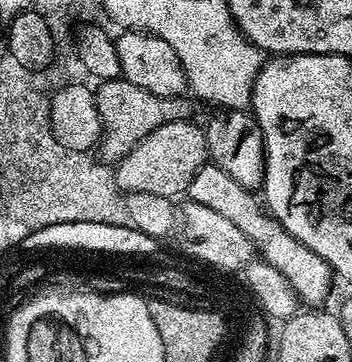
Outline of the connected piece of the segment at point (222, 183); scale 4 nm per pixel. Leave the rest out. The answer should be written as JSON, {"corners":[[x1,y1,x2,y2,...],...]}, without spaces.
{"corners":[[205,162,198,172,194,174,194,180,190,182,186,193,188,200,198,202,202,206,210,206,218,214,223,214,229,222,234,222,246,238,250,238,258,253,259,259,265,260,274,270,278,270,290,282,290,286,296,292,297,301,304,306,320,306,328,296,332,288,334,273,330,265,310,246,298,242,298,238,290,235,277,220,273,220,267,211,262,210,259,199,256,200,249,189,238,186,226,170,222,170,217,164]]}

